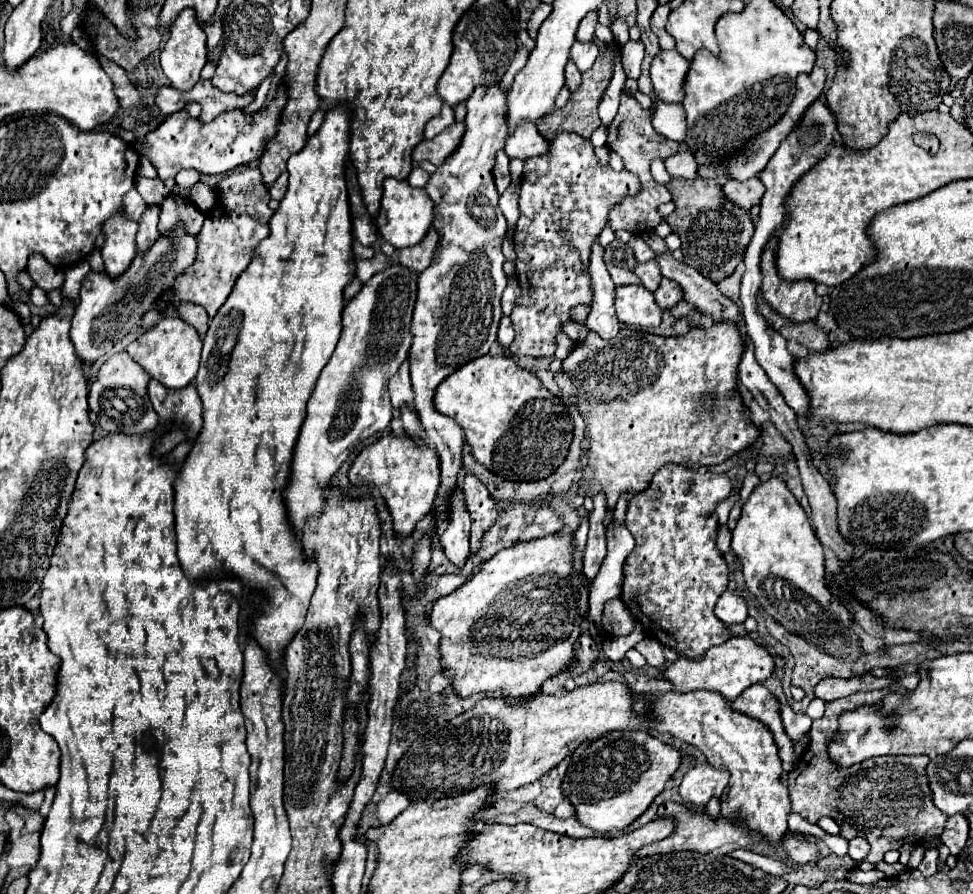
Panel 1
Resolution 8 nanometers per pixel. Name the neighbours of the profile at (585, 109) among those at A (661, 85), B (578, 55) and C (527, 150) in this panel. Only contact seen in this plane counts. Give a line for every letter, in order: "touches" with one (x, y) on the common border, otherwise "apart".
A: apart
B: touches (593, 64)
C: touches (539, 131)

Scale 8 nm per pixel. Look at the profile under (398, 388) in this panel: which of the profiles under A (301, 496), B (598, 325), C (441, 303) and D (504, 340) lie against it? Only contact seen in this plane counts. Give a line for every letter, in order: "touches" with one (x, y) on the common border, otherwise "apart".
A: touches (389, 382)
B: apart
C: touches (411, 383)
D: apart

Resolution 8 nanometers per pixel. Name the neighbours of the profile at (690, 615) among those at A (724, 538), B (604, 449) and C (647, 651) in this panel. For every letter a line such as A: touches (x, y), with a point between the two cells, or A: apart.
A: touches (716, 543)
B: touches (661, 468)
C: touches (656, 640)

